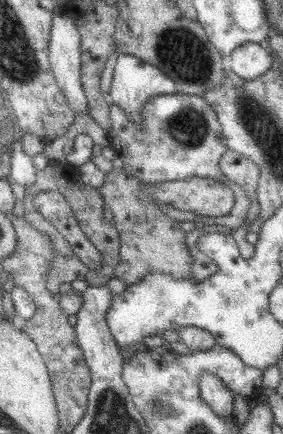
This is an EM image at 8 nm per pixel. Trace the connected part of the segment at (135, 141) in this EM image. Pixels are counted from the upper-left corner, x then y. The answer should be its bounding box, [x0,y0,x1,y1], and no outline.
[107,95,248,230]

